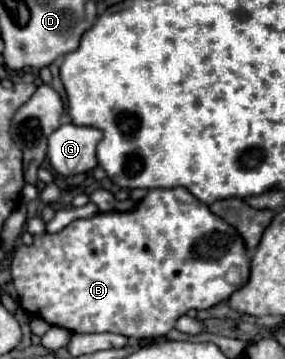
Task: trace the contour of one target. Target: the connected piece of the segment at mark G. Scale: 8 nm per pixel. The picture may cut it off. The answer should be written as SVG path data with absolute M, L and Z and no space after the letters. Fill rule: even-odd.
M64 124L48 138L48 160L62 176L86 174L96 168L96 146L102 132L88 126Z

